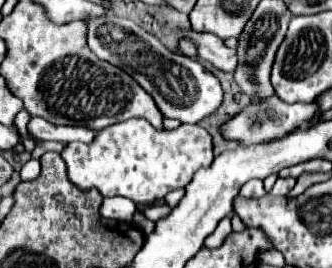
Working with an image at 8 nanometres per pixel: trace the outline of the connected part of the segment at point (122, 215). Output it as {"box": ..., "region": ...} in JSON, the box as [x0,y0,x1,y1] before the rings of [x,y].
{"box":[101,198,137,222],"region":[[[105,198],[101,206],[101,216],[131,222],[135,210],[137,210],[137,204],[129,202],[129,198]]]}

